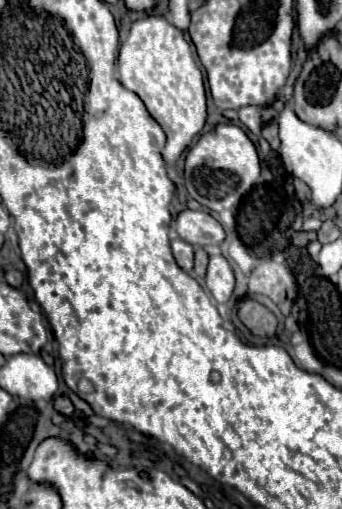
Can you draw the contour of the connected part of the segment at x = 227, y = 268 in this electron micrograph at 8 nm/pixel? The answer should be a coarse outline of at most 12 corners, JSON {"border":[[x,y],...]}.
{"border":[[223,255],[209,259],[207,289],[217,303],[227,303],[235,275]]}

